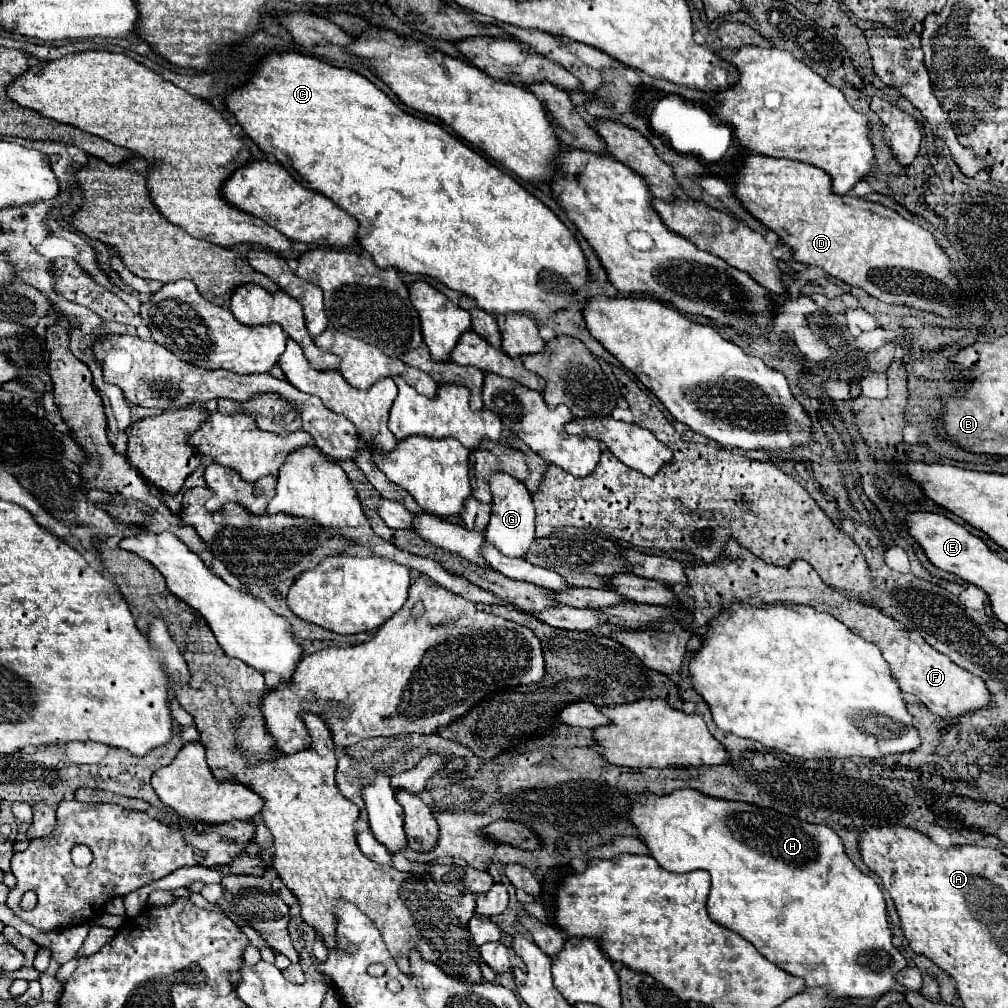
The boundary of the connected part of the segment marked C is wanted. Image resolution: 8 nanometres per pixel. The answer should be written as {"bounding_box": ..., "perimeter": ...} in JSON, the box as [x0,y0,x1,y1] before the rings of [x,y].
{"bounding_box":[225,51,589,319],"perimeter":[[[295,51],[269,53],[261,59],[261,63],[257,63],[253,75],[247,77],[247,81],[241,87],[237,87],[225,95],[225,109],[237,119],[237,123],[243,127],[245,135],[249,139],[253,139],[263,153],[273,155],[287,171],[299,173],[303,187],[323,193],[335,205],[339,205],[343,211],[347,211],[349,215],[353,215],[359,221],[357,241],[373,257],[375,265],[381,269],[395,267],[405,273],[435,277],[441,283],[445,283],[449,289],[455,289],[467,297],[473,297],[479,303],[479,307],[491,315],[523,313],[533,319],[537,319],[537,317],[547,319],[555,311],[565,309],[571,303],[571,299],[569,299],[571,293],[581,291],[583,287],[589,287],[589,275],[587,275],[583,251],[581,251],[577,239],[571,235],[571,231],[557,219],[557,215],[549,207],[545,207],[537,197],[533,197],[529,191],[525,191],[507,173],[503,173],[501,169],[491,165],[485,157],[475,153],[471,147],[461,143],[457,137],[449,135],[443,127],[405,113],[383,91],[379,91],[369,79],[365,79],[363,75],[359,75],[351,69],[337,69],[333,65],[327,65],[327,63],[315,59],[315,57],[301,55]]]}

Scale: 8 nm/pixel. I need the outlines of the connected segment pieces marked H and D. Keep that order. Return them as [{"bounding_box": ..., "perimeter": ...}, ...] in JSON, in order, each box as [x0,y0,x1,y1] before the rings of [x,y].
[{"bounding_box":[627,789,907,999],"perimeter":[[[691,789],[671,791],[671,795],[639,795],[631,803],[627,819],[647,845],[649,855],[667,871],[709,871],[709,917],[717,925],[739,933],[783,971],[803,977],[807,987],[827,987],[829,995],[845,999],[873,999],[897,987],[895,973],[905,969],[907,961],[891,943],[885,897],[873,877],[863,875],[851,863],[841,839],[827,825],[811,825],[749,803],[711,799]]]},{"bounding_box":[733,153,959,317],"perimeter":[[[753,153],[743,159],[743,167],[737,171],[733,183],[733,193],[755,219],[769,231],[775,231],[779,239],[791,247],[795,261],[817,265],[831,277],[841,279],[851,287],[859,287],[879,301],[909,305],[947,317],[945,307],[953,305],[955,291],[959,291],[959,281],[949,273],[949,259],[927,229],[905,221],[893,209],[851,195],[835,195],[831,191],[829,175],[813,165]]]}]

